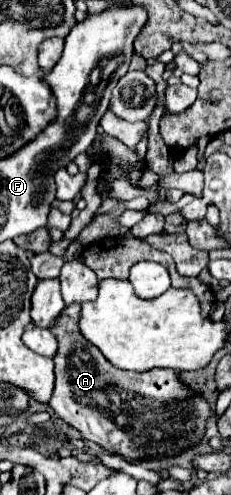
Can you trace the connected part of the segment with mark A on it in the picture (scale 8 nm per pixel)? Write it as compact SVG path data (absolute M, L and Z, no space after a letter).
M68 305L60 313L60 317L52 323L50 331L58 339L58 351L54 355L56 363L56 385L54 393L50 399L50 407L56 411L58 417L62 417L68 425L78 429L84 439L94 441L102 445L110 453L124 455L126 459L144 459L144 457L164 457L164 455L174 455L198 439L204 437L204 423L212 415L210 405L198 397L196 393L190 393L180 379L178 371L174 369L154 369L154 371L124 371L114 367L110 361L104 359L104 355L88 343L80 331L78 331L78 305Z

